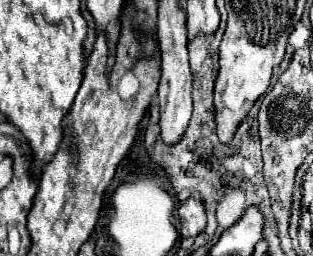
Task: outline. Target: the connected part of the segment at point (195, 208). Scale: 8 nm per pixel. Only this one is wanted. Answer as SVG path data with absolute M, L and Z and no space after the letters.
M186 199L184 203L180 203L178 217L180 217L180 235L182 237L196 237L206 227L204 205L196 199Z

